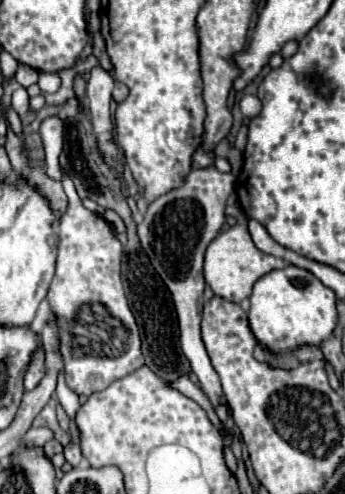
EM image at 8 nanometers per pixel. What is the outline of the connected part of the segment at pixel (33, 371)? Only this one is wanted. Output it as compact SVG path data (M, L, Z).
M38 342L38 352L34 352L34 360L28 366L28 372L24 376L24 388L32 390L44 376L44 348L42 342Z

